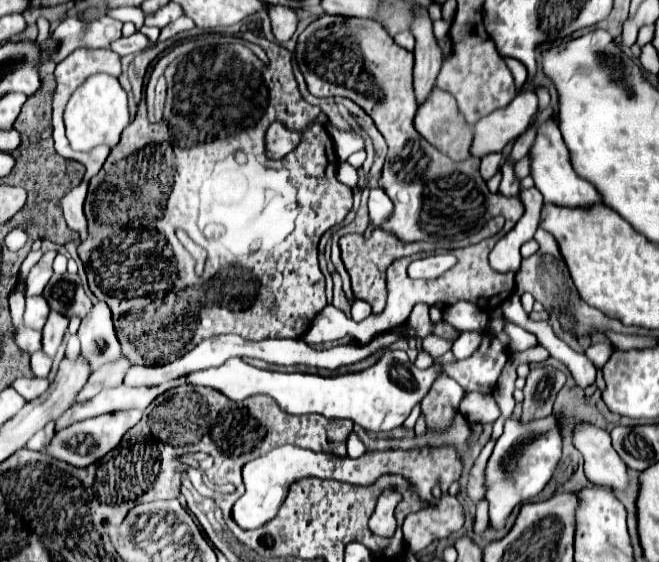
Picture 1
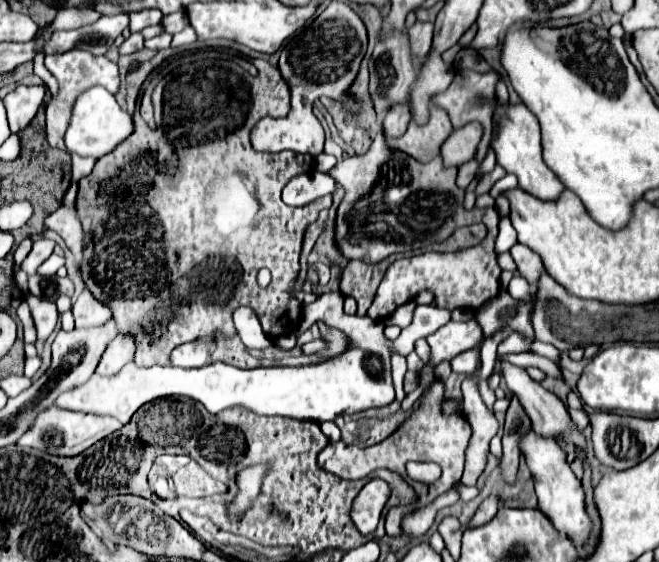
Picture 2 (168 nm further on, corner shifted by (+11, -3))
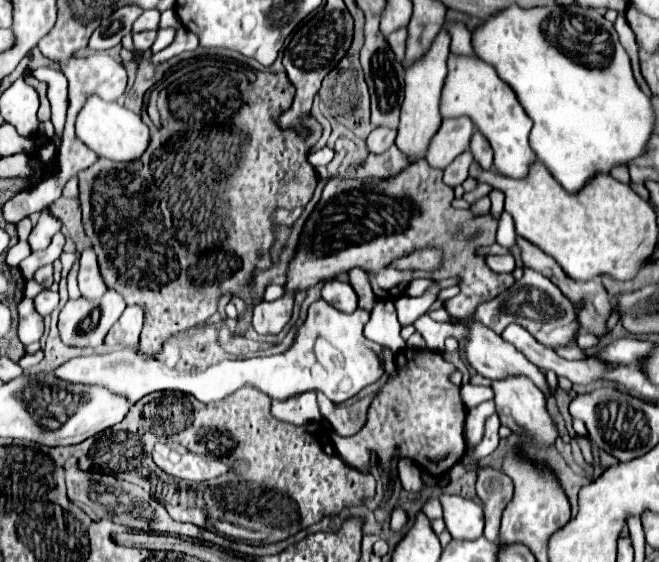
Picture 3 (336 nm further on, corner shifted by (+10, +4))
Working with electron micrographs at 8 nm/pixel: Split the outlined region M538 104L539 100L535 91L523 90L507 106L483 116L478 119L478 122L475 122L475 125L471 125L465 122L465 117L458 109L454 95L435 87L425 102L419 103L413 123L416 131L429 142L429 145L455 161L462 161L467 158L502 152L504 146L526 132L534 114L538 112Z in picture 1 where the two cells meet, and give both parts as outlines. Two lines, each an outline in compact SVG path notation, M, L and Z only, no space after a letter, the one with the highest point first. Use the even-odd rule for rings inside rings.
M433 88L432 93L423 103L419 103L418 111L413 120L416 131L437 148L439 152L450 156L455 161L472 158L473 125L465 122L461 110L458 109L456 98L441 88Z
M523 90L504 108L478 119L473 125L473 157L502 152L504 146L526 132L538 104L535 91Z

